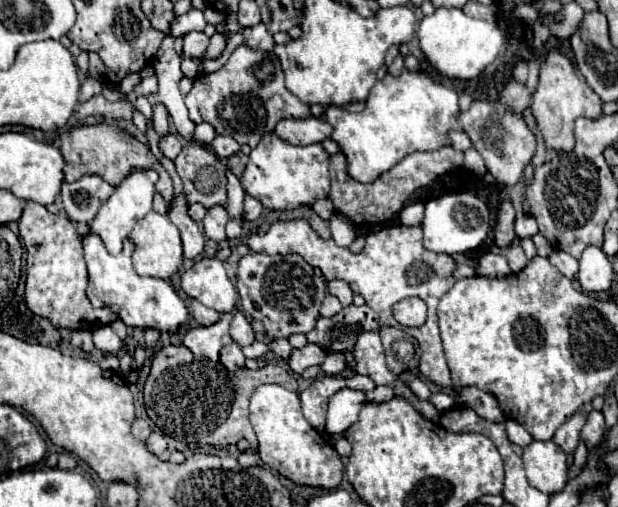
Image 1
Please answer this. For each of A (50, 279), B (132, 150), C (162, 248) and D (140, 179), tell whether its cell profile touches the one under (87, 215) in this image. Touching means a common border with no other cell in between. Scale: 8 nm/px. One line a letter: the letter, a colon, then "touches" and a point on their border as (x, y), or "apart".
A: touches (69, 218)
B: touches (91, 173)
C: apart
D: touches (101, 205)

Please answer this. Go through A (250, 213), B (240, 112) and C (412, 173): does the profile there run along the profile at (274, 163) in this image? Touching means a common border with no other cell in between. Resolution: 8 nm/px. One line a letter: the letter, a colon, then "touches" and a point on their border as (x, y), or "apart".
A: touches (257, 200)
B: touches (261, 138)
C: touches (328, 176)

